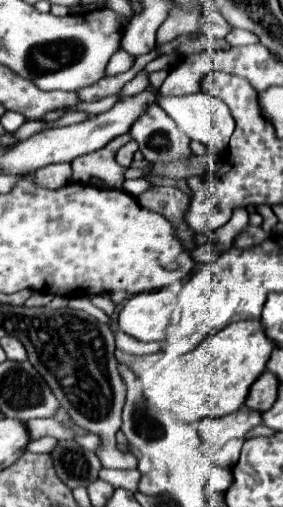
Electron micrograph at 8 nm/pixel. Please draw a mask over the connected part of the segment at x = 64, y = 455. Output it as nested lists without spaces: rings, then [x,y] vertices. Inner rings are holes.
[[[58,440],[52,450],[52,460],[56,468],[56,476],[68,486],[88,486],[98,478],[102,468],[98,456],[86,448],[82,448],[76,440]]]

